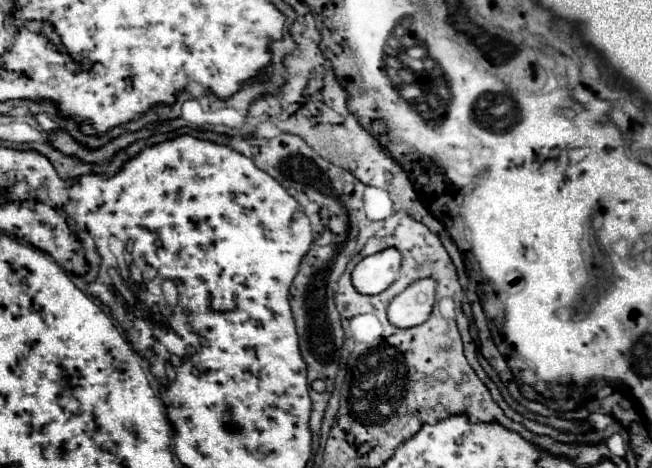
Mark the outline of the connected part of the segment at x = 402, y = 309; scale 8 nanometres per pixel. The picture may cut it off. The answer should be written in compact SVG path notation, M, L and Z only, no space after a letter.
M422 278L402 290L388 306L388 320L398 328L418 326L428 320L436 296L436 280Z

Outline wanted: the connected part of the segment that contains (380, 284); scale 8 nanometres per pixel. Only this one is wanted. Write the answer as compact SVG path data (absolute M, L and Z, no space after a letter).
M394 246L384 248L376 254L362 258L356 264L352 272L352 284L362 294L378 294L396 280L400 266L402 266L400 250Z

